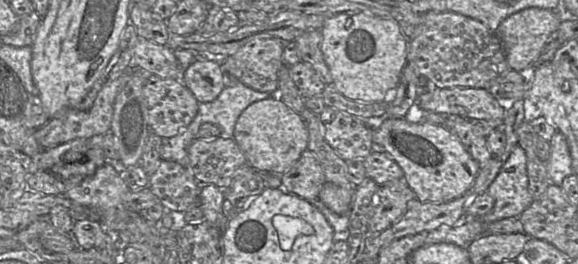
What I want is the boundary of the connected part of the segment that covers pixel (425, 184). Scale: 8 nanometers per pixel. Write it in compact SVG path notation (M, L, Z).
M387 118L378 128L372 129L373 143L383 146L395 159L415 197L422 202L444 203L464 195L480 172L478 163L459 138L443 125Z

